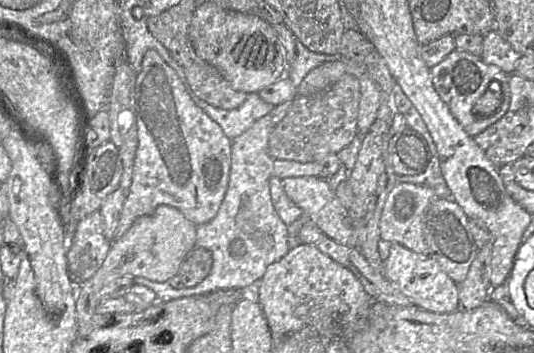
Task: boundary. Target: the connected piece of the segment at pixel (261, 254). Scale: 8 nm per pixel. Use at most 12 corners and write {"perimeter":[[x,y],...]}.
{"perimeter":[[292,100],[232,140],[213,257],[191,288],[134,277],[158,301],[250,289],[290,250],[270,195],[269,137]]}

